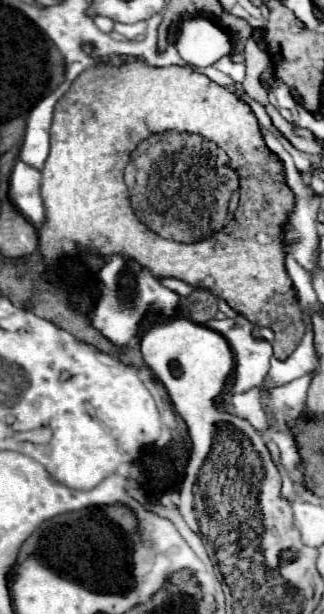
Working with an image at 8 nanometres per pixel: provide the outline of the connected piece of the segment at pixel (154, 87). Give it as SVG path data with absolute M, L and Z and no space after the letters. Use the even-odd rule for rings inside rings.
M100 60L100 66L94 64L92 68L88 68L86 72L82 72L70 86L70 90L58 100L56 108L54 108L54 122L52 122L52 130L50 130L50 154L48 154L48 160L42 168L42 182L40 182L40 196L44 200L44 206L46 206L46 222L42 224L40 228L40 252L46 256L46 260L52 264L56 262L60 256L64 254L76 254L78 248L76 244L82 244L82 246L88 246L92 252L98 252L98 254L124 254L124 256L130 256L134 258L136 262L140 262L142 266L146 266L156 278L178 278L186 284L190 284L192 288L206 288L210 290L212 294L224 298L228 302L228 306L232 310L236 310L238 314L246 316L246 320L250 320L254 326L268 326L272 332L274 332L274 342L272 342L272 348L274 348L274 358L278 360L286 360L286 356L290 356L294 352L294 348L300 344L304 332L306 332L306 326L304 326L304 318L302 318L302 308L296 300L296 292L294 292L294 286L292 286L292 280L288 278L286 270L284 270L284 246L282 246L282 230L284 230L284 222L288 218L288 212L292 210L294 206L294 198L292 198L292 192L290 188L284 184L284 176L282 176L282 168L278 164L278 158L274 154L270 154L270 150L266 148L264 140L262 140L262 134L258 132L258 122L252 114L252 110L246 106L246 102L242 102L236 94L232 94L230 90L214 84L210 78L206 78L204 74L196 72L192 66L162 66L162 68L156 68L156 66L150 66L146 64L144 60L126 60L126 64L120 64L120 66L114 66L114 64L108 64L104 60ZM164 130L174 130L174 132L194 132L194 134L200 134L212 142L216 142L226 154L228 158L234 162L234 170L238 172L240 176L240 204L238 204L238 216L234 222L230 222L224 230L216 232L212 238L208 240L202 240L202 242L196 242L196 244L180 244L180 242L174 242L174 240L166 240L166 238L160 238L156 232L152 232L150 228L146 228L136 216L134 216L134 210L130 208L130 200L128 200L128 188L122 180L122 172L126 168L126 164L130 162L130 154L132 150L148 136L152 134L158 134L158 132L164 132Z

